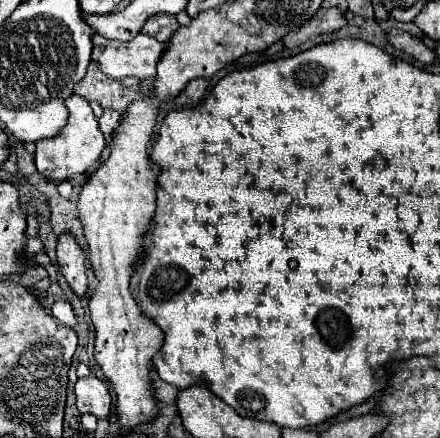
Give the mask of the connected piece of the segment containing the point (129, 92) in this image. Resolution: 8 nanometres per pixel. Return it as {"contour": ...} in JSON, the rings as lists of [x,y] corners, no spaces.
{"contour":[[[91,60],[85,78],[75,86],[75,94],[83,96],[87,102],[97,102],[105,110],[111,108],[111,110],[117,110],[121,114],[127,112],[127,106],[131,102],[135,102],[135,98],[143,98],[145,96],[143,90],[141,90],[141,82],[139,80],[113,80],[105,72],[101,72],[101,68],[97,66],[95,60]]]}

